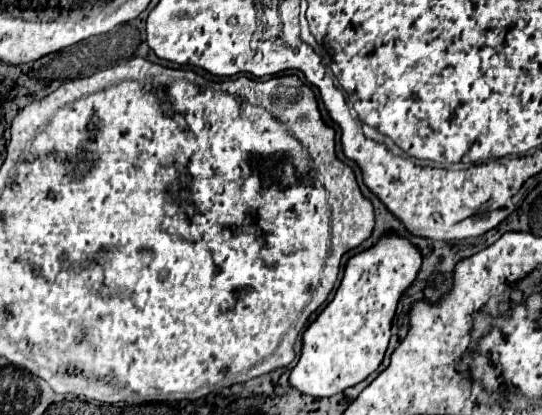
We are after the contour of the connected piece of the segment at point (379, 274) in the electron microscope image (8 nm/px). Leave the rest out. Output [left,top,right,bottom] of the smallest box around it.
[289,230,421,388]

